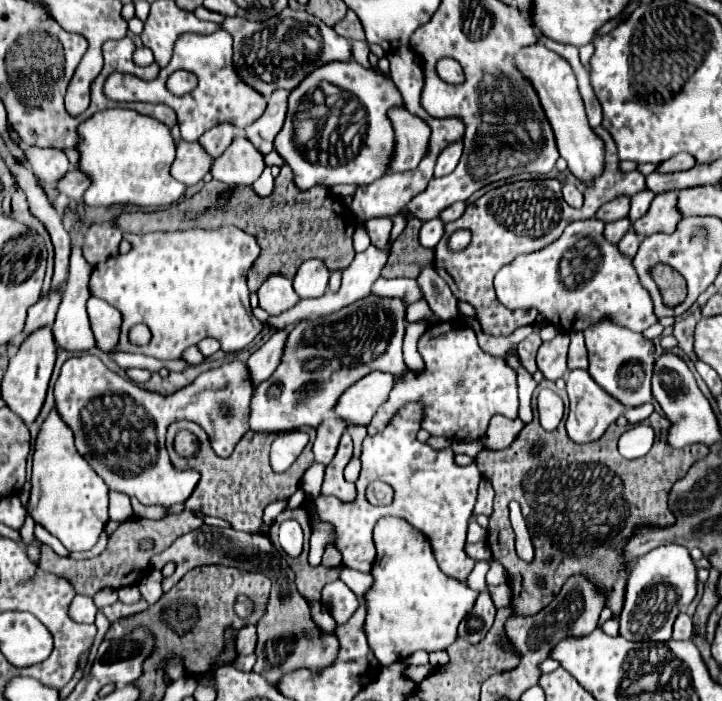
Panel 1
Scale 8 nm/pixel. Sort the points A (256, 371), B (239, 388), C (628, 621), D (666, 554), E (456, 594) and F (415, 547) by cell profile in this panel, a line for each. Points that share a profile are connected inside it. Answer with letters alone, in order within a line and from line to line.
A
B
C D
E F

